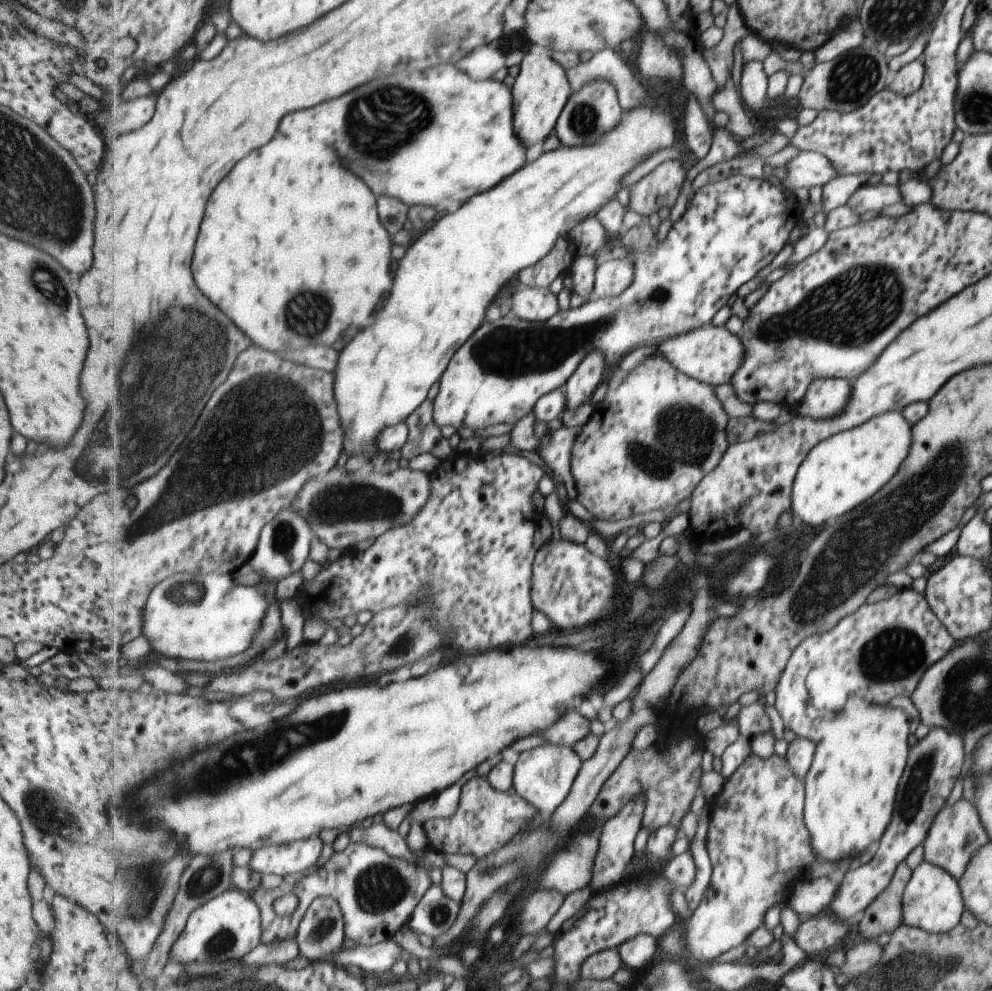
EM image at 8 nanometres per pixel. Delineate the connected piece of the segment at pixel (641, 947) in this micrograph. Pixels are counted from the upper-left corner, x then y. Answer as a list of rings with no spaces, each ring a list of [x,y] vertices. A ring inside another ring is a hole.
[[[637,935],[628,939],[618,949],[627,968],[649,968],[659,952],[659,940],[651,935]]]

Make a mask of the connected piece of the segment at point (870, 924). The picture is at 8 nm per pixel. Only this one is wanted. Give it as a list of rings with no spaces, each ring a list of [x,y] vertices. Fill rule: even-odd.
[[[899,863],[886,887],[856,918],[857,930],[864,939],[875,940],[880,934],[889,934],[901,924],[900,898],[910,874],[907,865]]]

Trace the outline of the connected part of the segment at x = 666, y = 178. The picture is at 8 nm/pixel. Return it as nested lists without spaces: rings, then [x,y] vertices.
[[[682,160],[661,163],[631,188],[633,211],[648,217],[657,214],[661,208],[673,208],[683,192],[687,180],[685,174],[686,166]]]

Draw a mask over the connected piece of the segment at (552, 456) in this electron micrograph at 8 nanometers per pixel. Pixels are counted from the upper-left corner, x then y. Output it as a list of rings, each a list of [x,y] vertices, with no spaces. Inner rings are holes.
[[[583,427],[575,429],[561,428],[549,432],[540,439],[538,453],[544,464],[550,468],[559,483],[563,484],[567,490],[567,498],[578,500],[579,491],[572,475],[571,461],[572,452],[576,438],[580,435]],[[580,428],[580,430],[576,430]]]

